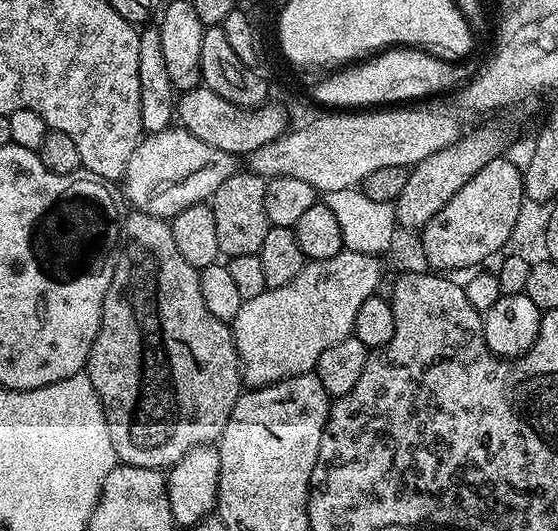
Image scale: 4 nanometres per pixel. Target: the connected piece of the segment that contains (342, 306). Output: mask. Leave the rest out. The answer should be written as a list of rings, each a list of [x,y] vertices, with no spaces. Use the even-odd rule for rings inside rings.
[[[343,250],[340,254],[336,254],[332,258],[309,261],[300,270],[300,274],[296,274],[296,278],[292,278],[292,282],[288,282],[288,286],[267,288],[264,294],[256,294],[256,298],[243,300],[242,305],[240,306],[240,314],[236,314],[236,318],[232,321],[234,345],[238,351],[238,361],[242,364],[243,385],[250,390],[265,388],[267,384],[275,384],[281,380],[288,379],[289,376],[304,376],[313,373],[315,369],[317,369],[320,354],[324,354],[324,350],[328,350],[328,346],[332,346],[335,342],[340,342],[344,338],[348,338],[352,335],[354,331],[354,323],[356,322],[356,314],[360,310],[360,306],[364,306],[364,302],[369,296],[375,295],[375,293],[379,291],[378,283],[382,280],[382,262],[383,261],[376,256]]]

